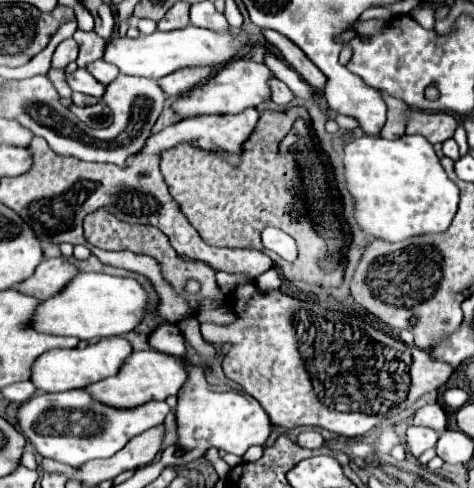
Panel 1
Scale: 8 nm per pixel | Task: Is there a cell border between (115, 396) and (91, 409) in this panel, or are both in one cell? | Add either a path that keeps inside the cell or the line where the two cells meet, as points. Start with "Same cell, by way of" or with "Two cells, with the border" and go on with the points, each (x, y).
Two cells, with the border (86, 388), (91, 393), (91, 398), (97, 399), (107, 406), (125, 410), (132, 410), (134, 407), (142, 406), (144, 403), (155, 401)

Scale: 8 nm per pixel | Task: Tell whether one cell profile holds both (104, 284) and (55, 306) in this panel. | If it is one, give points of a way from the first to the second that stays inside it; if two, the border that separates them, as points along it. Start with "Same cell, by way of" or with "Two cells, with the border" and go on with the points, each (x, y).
Same cell, by way of (80, 302)

